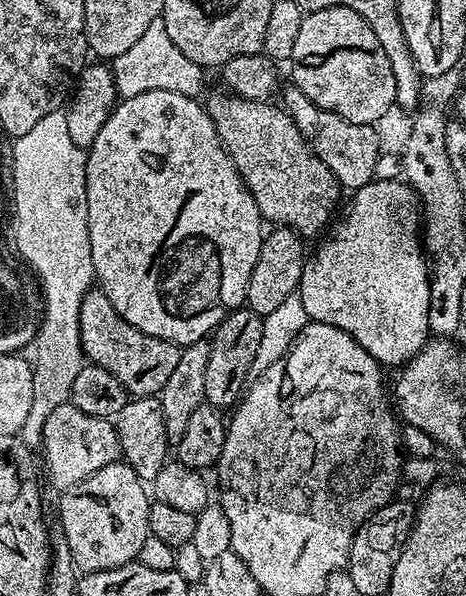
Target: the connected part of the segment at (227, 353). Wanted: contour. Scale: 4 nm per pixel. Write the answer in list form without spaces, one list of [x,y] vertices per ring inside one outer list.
[[[242,308],[227,315],[217,325],[209,342],[209,359],[207,360],[207,384],[205,385],[205,402],[218,408],[233,408],[238,405],[250,377],[249,369],[255,360],[256,346],[259,344],[262,315]]]

